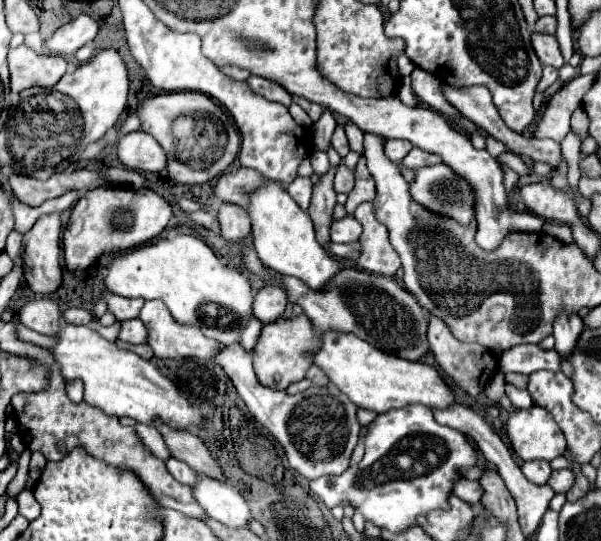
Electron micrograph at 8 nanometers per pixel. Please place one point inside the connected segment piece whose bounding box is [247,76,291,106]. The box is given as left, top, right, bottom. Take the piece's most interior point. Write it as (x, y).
(262, 86)

